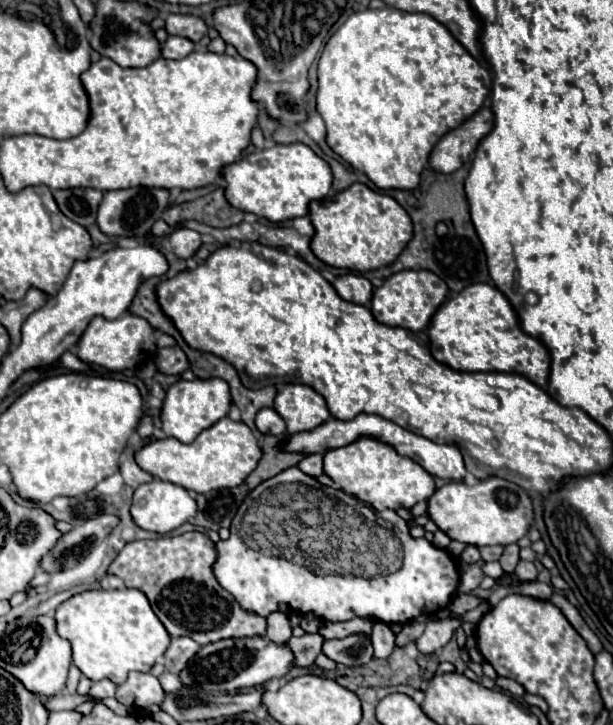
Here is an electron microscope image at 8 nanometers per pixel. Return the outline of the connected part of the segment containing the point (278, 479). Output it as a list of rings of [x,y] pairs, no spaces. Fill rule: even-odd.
[[[294,466],[294,468],[288,468],[288,470],[280,472],[278,476],[274,476],[274,478],[270,480],[270,486],[282,484],[282,482],[302,482],[302,484],[308,484],[308,486],[318,486],[318,482],[316,482],[312,476],[304,474],[304,472],[302,472],[298,466]]]

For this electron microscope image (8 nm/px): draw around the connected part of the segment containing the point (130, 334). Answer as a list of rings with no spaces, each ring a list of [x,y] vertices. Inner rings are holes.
[[[124,312],[116,320],[104,320],[102,316],[96,316],[90,326],[84,330],[80,342],[78,342],[78,352],[76,356],[82,362],[96,364],[108,370],[124,370],[124,368],[134,368],[146,358],[150,358],[156,352],[154,344],[154,330],[152,326],[144,320],[138,318],[130,312]]]

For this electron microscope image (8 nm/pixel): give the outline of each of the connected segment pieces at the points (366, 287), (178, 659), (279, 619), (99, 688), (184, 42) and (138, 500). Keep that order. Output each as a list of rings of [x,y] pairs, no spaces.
[[[342,274],[334,280],[334,288],[340,298],[366,306],[372,298],[372,284],[360,274]]]
[[[180,636],[180,638],[172,638],[168,650],[164,652],[164,664],[168,672],[180,672],[186,662],[200,650],[200,644],[196,644],[192,638]]]
[[[276,610],[272,614],[266,616],[268,620],[268,632],[266,632],[266,638],[270,638],[272,642],[288,642],[290,636],[292,636],[292,626],[290,626],[290,620],[284,612]]]
[[[98,680],[92,684],[90,688],[90,696],[92,698],[106,698],[106,696],[114,696],[116,692],[116,684],[110,680]]]
[[[168,36],[166,42],[162,44],[162,56],[172,58],[172,60],[180,60],[188,56],[192,50],[194,50],[194,44],[182,36]]]
[[[152,480],[152,482],[142,484],[134,490],[130,516],[142,530],[166,534],[166,532],[172,532],[174,528],[178,528],[180,524],[188,522],[194,514],[196,514],[196,500],[182,486],[176,486],[172,482]]]

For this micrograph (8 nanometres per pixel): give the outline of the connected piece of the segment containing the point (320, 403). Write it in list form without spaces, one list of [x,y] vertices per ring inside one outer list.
[[[284,384],[274,400],[274,410],[284,418],[288,432],[306,432],[330,418],[324,398],[306,384]]]

